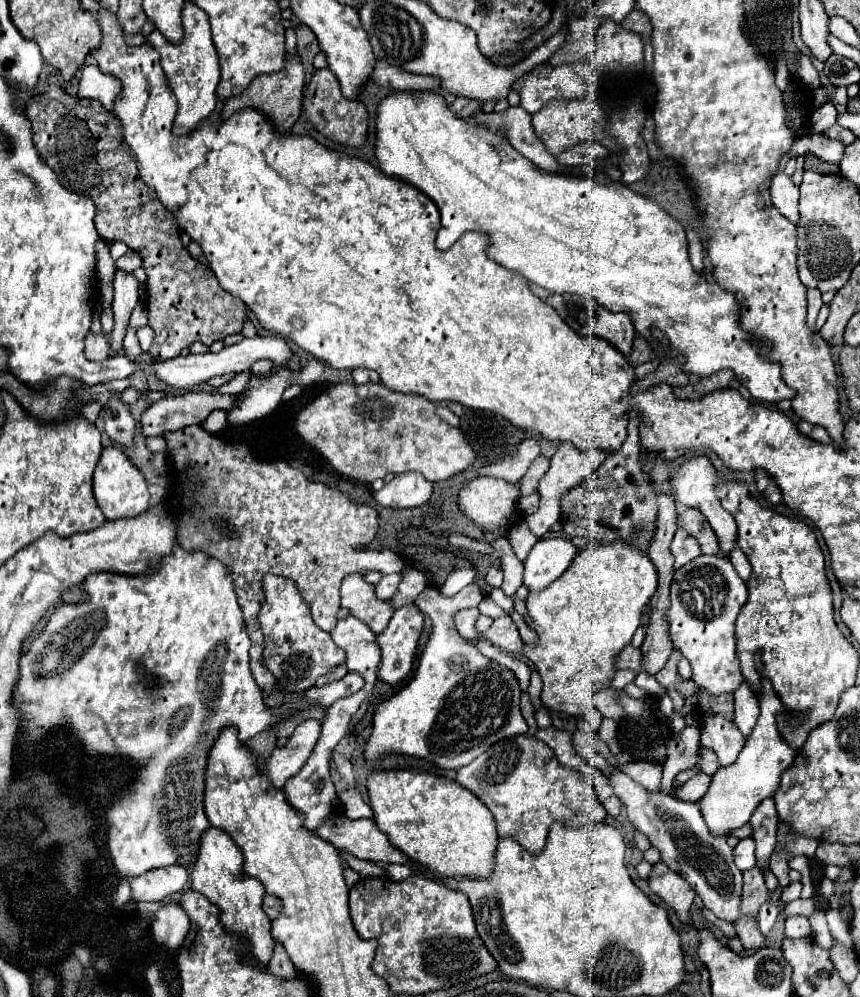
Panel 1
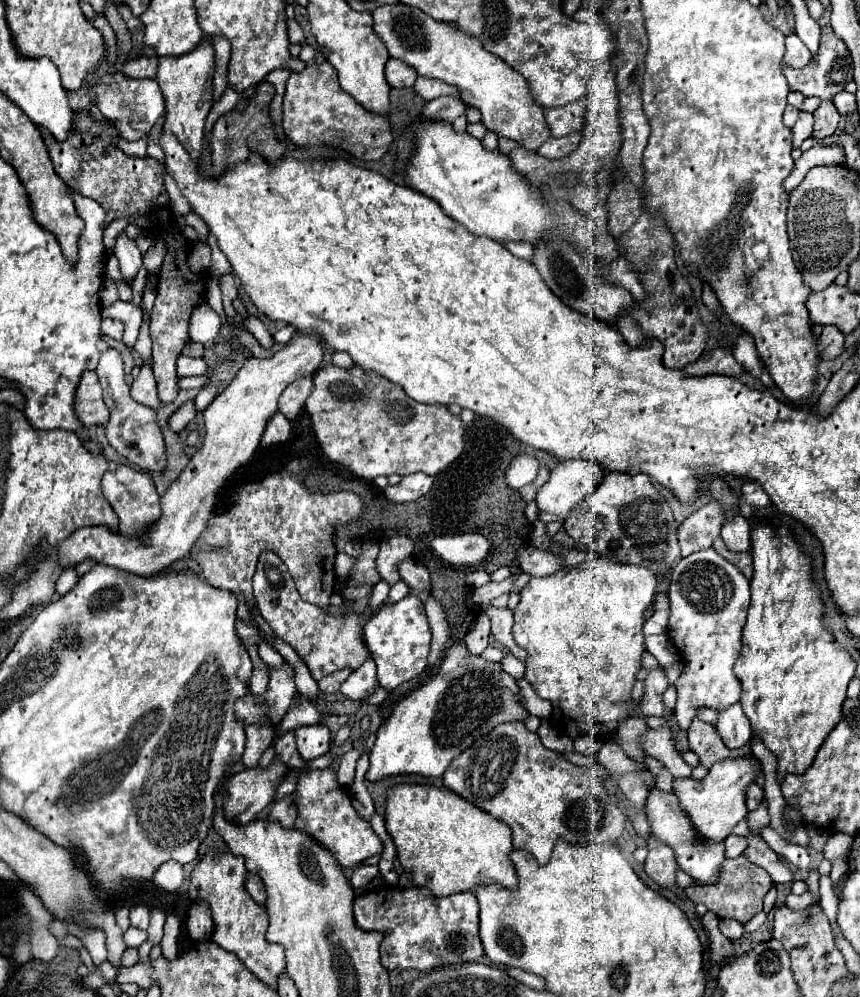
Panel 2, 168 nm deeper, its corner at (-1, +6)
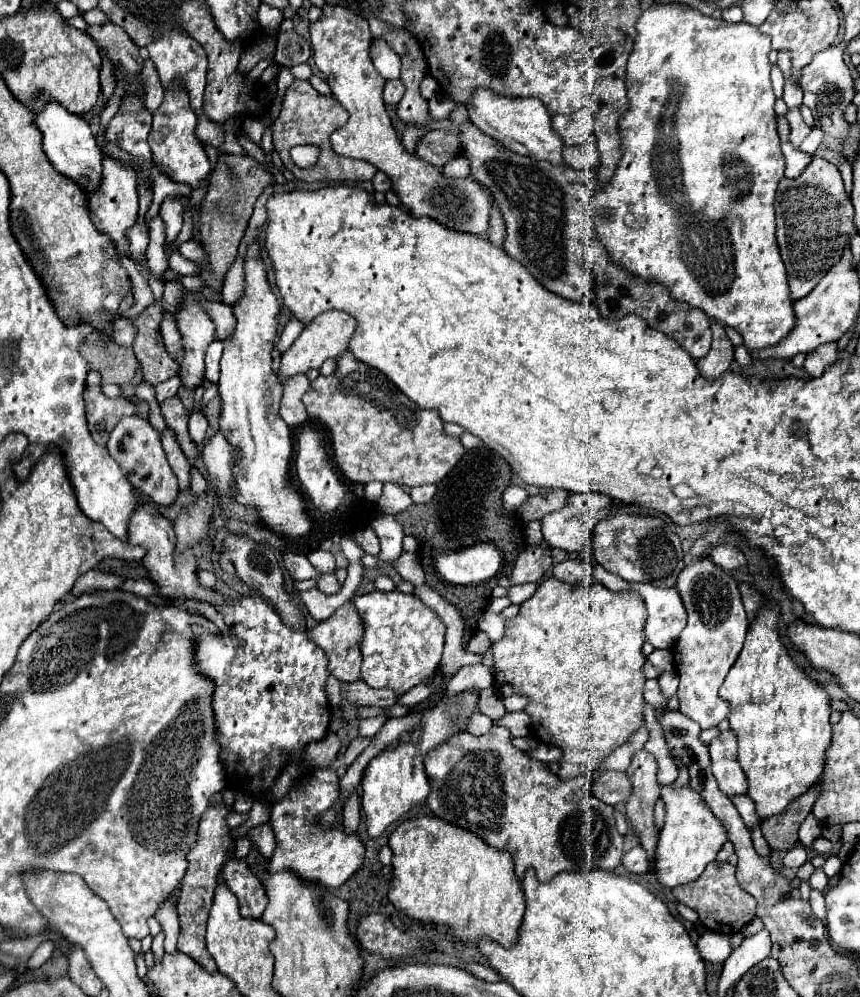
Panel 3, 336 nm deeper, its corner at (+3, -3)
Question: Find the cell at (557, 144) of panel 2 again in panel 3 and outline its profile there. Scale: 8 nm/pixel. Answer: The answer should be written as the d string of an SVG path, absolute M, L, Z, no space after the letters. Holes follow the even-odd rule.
M589 137L583 145L565 147L563 157L565 157L565 163L573 169L597 169L599 153L595 147L595 137Z

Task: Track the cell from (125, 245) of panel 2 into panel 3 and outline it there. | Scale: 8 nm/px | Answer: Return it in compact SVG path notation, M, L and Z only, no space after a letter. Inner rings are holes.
M105 157L103 159L103 183L101 183L101 189L97 193L89 193L89 207L91 207L93 217L97 217L99 229L105 231L113 239L117 251L123 255L127 245L129 245L129 241L125 237L125 231L131 225L135 225L137 211L139 211L137 173L135 173L135 169L117 163L113 157Z

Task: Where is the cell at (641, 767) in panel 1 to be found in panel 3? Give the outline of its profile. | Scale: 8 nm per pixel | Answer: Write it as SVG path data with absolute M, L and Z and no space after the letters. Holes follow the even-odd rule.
M661 787L661 799L665 801L665 823L659 829L651 871L661 885L673 889L677 885L695 881L707 863L715 861L723 841L727 841L727 833L723 823L713 817L713 813L703 805L703 801L699 801L699 795L691 787Z

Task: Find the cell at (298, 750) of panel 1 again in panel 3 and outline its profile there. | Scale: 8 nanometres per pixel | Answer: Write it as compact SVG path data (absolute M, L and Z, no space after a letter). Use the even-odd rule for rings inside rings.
M217 803L203 813L201 823L199 823L199 831L197 831L197 841L191 845L191 849L187 853L189 867L187 867L185 877L181 881L179 901L177 901L177 913L179 913L179 925L181 925L177 951L189 955L193 961L197 961L209 973L215 973L217 965L205 947L205 925L207 925L209 909L213 905L219 865L223 865L223 861L227 861L227 849L231 847L231 841L227 841L229 827L225 825L225 817L229 811L233 811L233 809L227 809L223 803Z

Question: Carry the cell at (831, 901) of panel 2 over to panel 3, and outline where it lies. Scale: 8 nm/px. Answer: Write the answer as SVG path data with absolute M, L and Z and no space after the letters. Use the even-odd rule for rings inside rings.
M815 869L815 873L809 879L811 887L813 889L819 889L819 891L825 891L827 889L827 881L829 881L829 877L823 873L823 869Z

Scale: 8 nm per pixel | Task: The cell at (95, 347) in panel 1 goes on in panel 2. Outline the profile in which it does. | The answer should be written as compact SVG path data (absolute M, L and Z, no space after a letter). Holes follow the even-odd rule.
M109 348L105 352L101 352L99 358L99 366L97 366L97 376L99 376L99 384L103 388L103 400L111 412L109 422L105 426L107 430L107 440L109 444L121 454L125 456L129 462L141 466L143 470L163 470L165 468L165 444L163 444L163 436L155 418L155 412L139 402L135 402L129 396L129 386L123 380L123 360L121 354L115 348Z

